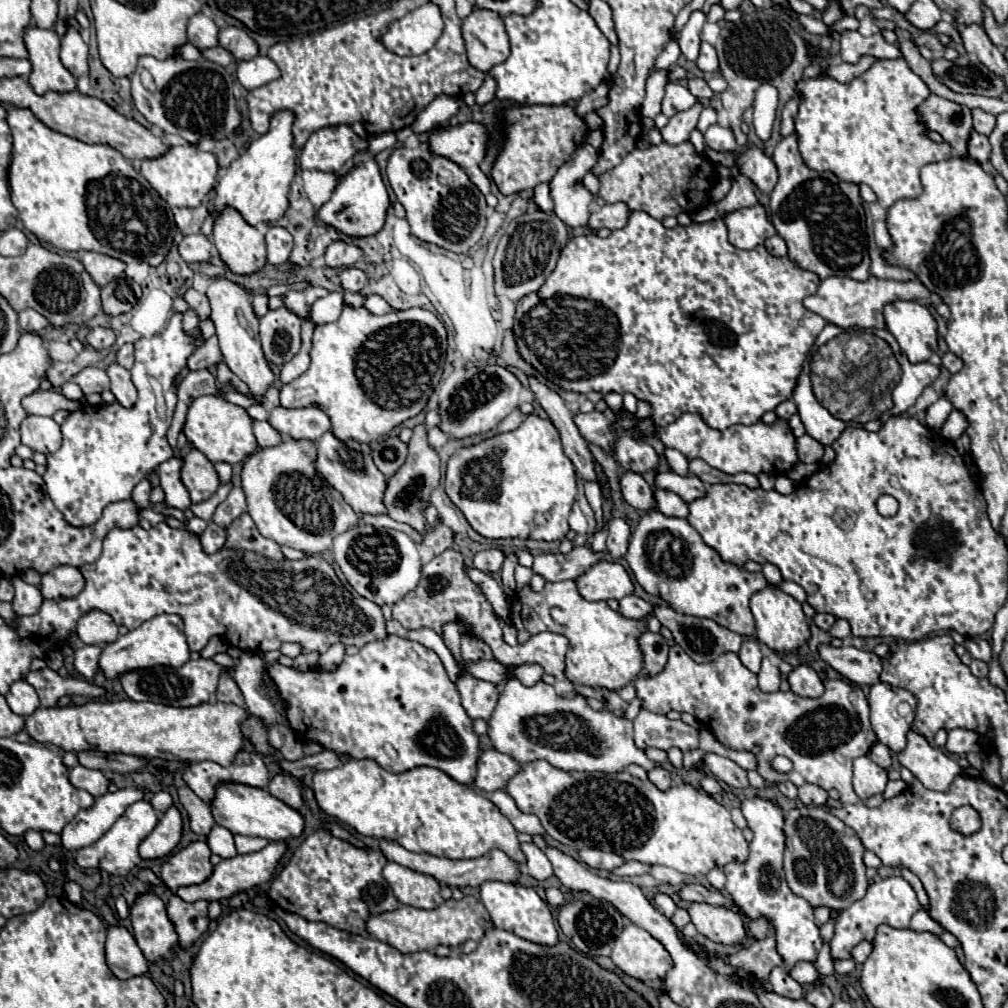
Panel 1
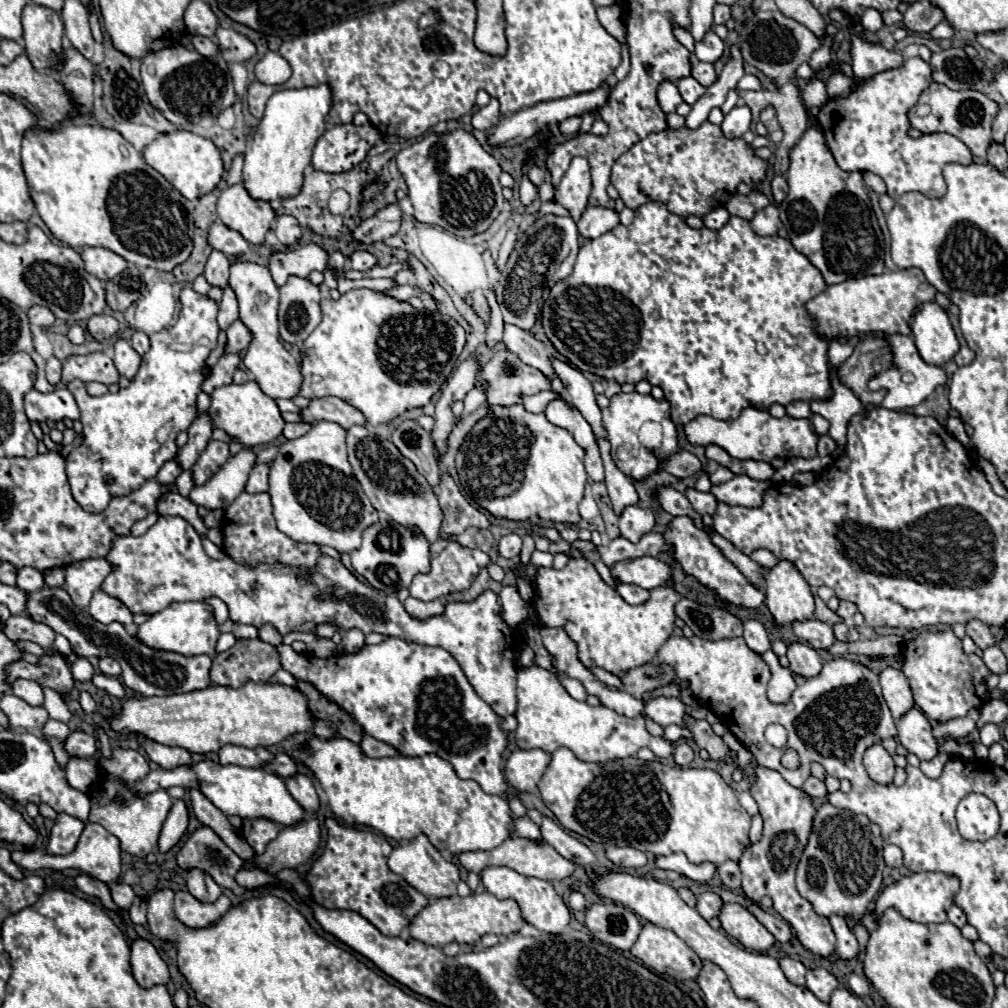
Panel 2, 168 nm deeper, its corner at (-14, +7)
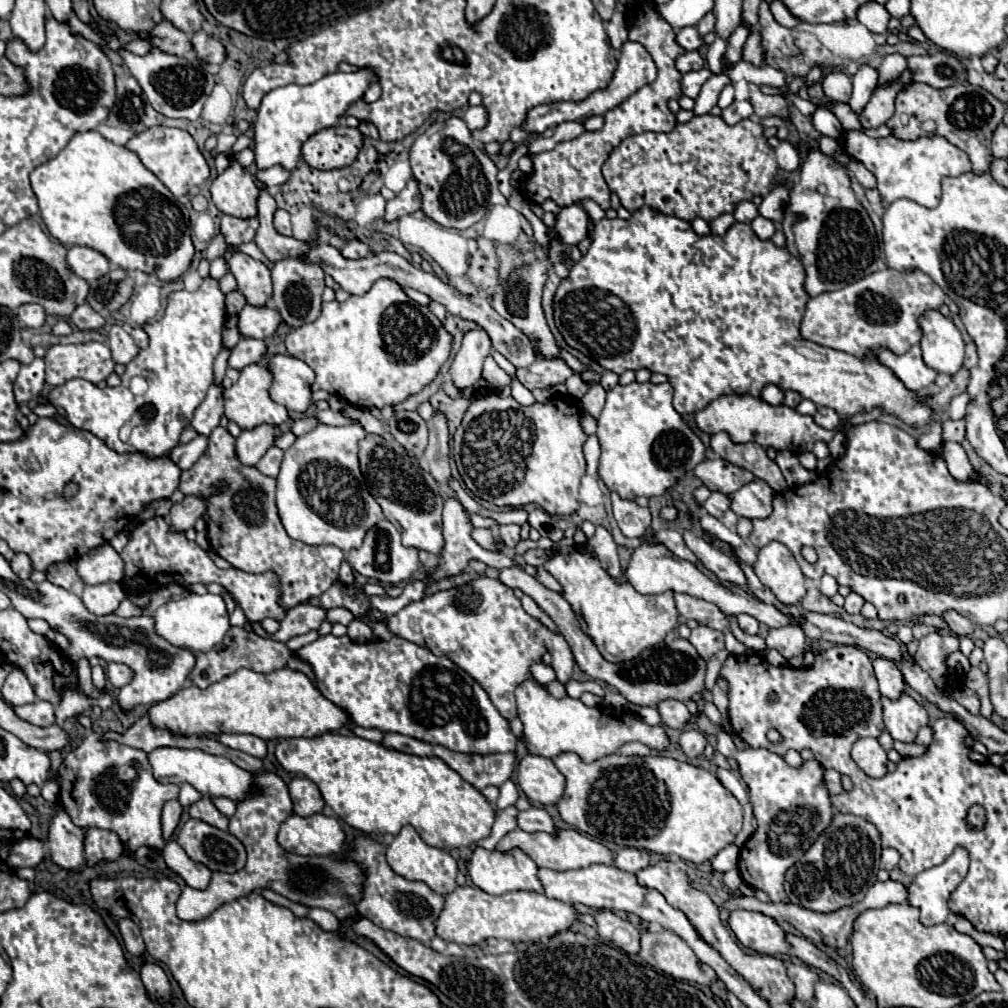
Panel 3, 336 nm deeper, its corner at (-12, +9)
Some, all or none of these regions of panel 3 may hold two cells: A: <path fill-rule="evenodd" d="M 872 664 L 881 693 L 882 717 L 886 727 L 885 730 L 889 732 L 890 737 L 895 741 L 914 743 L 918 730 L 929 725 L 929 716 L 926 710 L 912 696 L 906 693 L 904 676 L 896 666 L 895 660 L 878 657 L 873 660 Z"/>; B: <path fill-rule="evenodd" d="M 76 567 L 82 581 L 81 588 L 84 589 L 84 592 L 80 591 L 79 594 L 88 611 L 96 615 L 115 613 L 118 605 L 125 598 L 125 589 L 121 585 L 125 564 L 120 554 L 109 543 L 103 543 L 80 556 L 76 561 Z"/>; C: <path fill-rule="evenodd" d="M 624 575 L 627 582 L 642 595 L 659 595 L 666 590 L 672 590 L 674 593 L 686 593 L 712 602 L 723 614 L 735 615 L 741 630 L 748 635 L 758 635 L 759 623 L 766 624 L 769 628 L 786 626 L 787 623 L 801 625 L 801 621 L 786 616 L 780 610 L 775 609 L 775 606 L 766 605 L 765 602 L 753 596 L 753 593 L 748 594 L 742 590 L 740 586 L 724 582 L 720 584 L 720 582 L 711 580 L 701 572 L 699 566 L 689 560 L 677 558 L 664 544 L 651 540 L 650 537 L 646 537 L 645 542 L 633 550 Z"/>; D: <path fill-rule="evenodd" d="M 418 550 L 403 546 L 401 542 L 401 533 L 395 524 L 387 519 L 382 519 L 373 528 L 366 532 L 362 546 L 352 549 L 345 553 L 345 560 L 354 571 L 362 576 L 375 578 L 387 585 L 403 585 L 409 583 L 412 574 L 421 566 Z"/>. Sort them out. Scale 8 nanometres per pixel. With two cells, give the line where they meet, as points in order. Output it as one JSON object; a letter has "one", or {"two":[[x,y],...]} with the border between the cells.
{"A":{"two":[[904,691],[894,698],[881,695]]},"B":{"two":[[120,583],[108,580],[95,584],[82,584]]},"C":{"two":[[735,615],[737,613],[747,613],[759,622]]},"D":"one"}

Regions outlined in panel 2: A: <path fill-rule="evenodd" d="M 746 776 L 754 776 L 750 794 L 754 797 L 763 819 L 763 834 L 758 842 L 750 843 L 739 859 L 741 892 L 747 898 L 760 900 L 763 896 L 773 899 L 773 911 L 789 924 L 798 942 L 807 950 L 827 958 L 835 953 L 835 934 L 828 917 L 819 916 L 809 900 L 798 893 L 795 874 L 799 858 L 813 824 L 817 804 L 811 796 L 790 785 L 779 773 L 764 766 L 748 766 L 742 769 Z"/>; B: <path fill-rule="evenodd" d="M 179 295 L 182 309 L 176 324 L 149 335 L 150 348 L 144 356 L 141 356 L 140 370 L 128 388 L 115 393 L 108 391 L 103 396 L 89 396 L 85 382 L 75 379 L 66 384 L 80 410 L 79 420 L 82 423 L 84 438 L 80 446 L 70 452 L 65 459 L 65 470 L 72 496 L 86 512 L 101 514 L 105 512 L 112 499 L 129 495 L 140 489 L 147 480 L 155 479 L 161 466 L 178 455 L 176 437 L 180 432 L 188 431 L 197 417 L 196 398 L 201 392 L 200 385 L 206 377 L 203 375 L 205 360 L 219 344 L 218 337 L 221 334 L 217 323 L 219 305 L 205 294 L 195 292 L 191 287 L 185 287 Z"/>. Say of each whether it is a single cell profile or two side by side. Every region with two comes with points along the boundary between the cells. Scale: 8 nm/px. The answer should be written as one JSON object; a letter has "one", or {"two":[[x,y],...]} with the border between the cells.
{"A":"one","B":"one"}

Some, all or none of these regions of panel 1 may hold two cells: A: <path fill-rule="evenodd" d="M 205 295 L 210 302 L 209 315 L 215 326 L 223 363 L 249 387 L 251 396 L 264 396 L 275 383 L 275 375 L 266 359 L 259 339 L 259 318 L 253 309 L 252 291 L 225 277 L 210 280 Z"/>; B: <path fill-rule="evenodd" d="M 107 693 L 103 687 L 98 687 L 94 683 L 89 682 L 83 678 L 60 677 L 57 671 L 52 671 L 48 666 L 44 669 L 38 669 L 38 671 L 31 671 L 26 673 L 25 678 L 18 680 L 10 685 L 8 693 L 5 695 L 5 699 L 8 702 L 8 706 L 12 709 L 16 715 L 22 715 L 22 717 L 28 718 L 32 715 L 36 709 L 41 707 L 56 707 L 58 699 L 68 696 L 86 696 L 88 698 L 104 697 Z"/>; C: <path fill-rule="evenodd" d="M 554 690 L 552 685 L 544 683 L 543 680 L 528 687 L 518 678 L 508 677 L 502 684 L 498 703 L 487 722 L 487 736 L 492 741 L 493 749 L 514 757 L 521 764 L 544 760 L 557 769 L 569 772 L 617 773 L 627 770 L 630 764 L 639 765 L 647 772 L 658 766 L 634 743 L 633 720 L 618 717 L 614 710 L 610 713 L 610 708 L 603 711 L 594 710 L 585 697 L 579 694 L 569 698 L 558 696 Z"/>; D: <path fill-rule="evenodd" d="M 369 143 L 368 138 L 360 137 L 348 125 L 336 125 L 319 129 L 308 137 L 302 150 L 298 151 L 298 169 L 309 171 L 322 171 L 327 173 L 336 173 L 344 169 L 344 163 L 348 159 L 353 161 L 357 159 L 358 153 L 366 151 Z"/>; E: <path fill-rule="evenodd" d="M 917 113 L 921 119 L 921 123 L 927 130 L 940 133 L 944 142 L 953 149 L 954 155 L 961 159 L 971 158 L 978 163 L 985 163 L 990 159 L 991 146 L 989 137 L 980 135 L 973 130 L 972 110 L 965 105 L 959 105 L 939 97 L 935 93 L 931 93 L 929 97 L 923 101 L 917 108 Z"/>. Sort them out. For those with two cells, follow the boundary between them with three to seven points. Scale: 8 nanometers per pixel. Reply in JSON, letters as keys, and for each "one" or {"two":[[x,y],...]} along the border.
{"A":"one","B":{"two":[[20,680],[25,680],[35,690],[41,705]]},"C":"one","D":"one","E":{"two":[[973,130],[969,134],[969,139],[966,143],[969,157]]}}

